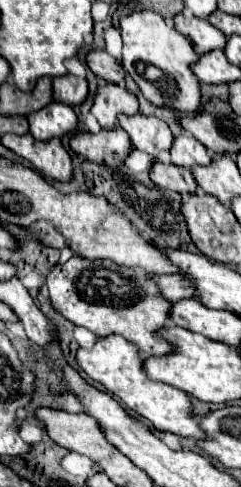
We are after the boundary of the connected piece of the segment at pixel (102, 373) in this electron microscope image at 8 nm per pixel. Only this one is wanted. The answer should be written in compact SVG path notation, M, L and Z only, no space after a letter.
M119 335L99 337L91 349L79 347L75 357L77 357L79 367L85 371L85 375L89 379L101 383L129 411L147 419L159 431L171 431L181 437L195 437L195 439L205 437L199 423L191 415L191 403L187 399L187 393L183 393L167 383L157 383L157 381L147 379L143 373L141 357L139 357L137 349L133 345L129 345L125 339L121 339Z

